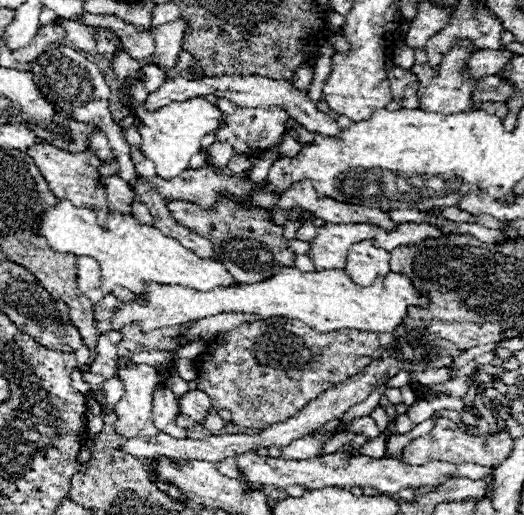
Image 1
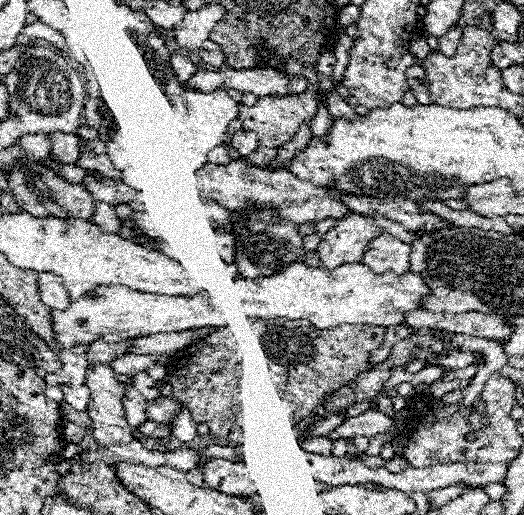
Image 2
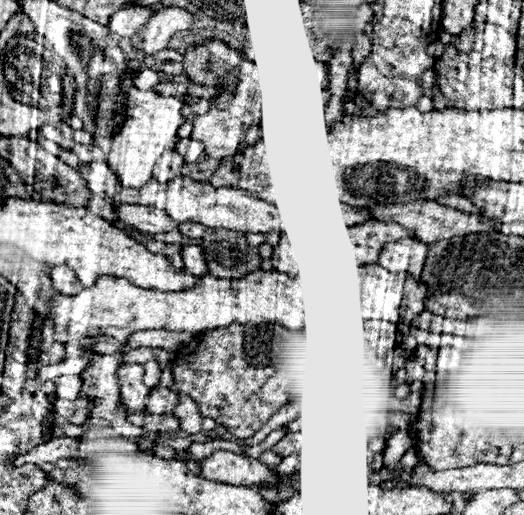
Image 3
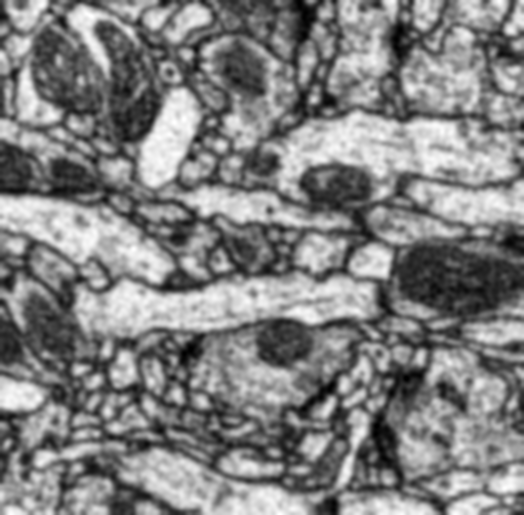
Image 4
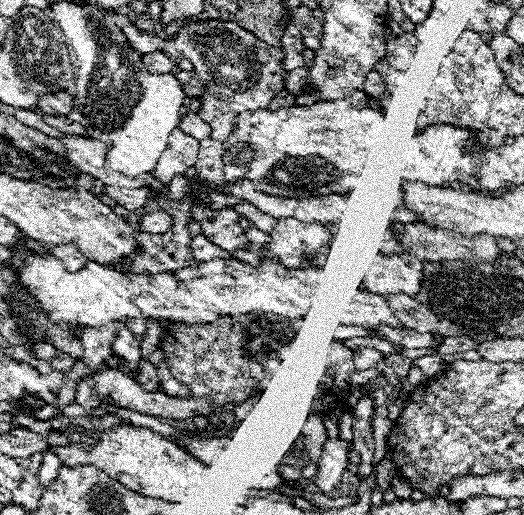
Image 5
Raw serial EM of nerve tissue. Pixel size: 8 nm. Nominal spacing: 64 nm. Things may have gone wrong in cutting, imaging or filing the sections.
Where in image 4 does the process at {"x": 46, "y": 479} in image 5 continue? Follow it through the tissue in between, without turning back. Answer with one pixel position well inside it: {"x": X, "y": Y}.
{"x": 78, "y": 468}

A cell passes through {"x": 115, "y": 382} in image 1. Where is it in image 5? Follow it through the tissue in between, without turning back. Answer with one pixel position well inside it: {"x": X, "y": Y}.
{"x": 64, "y": 364}

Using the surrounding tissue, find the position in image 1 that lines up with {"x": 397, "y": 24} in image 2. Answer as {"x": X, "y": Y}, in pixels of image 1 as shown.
{"x": 380, "y": 30}

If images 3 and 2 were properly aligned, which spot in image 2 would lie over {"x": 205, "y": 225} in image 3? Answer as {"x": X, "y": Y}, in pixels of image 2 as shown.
{"x": 252, "y": 216}

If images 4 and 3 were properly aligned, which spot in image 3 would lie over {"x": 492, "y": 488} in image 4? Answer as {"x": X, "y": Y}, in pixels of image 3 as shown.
{"x": 518, "y": 486}

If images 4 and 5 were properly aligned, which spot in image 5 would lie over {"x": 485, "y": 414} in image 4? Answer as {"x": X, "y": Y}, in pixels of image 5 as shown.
{"x": 496, "y": 421}

